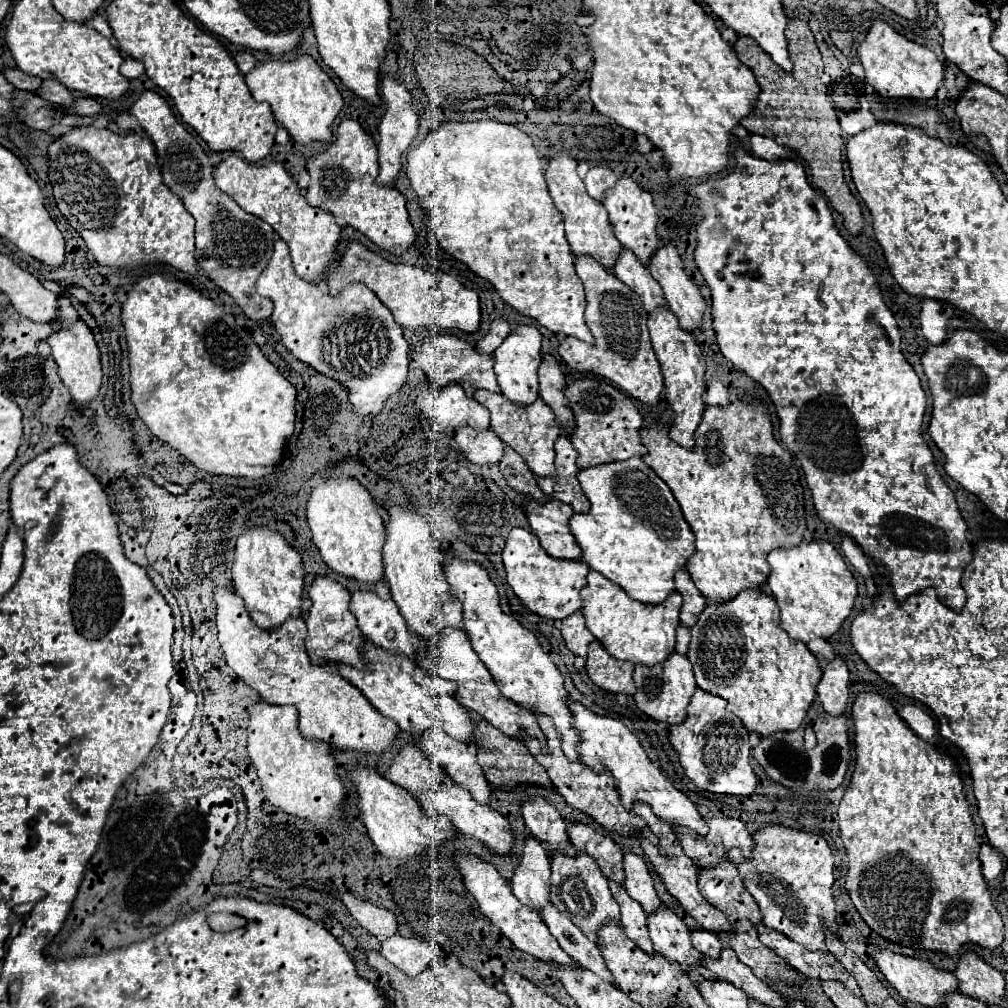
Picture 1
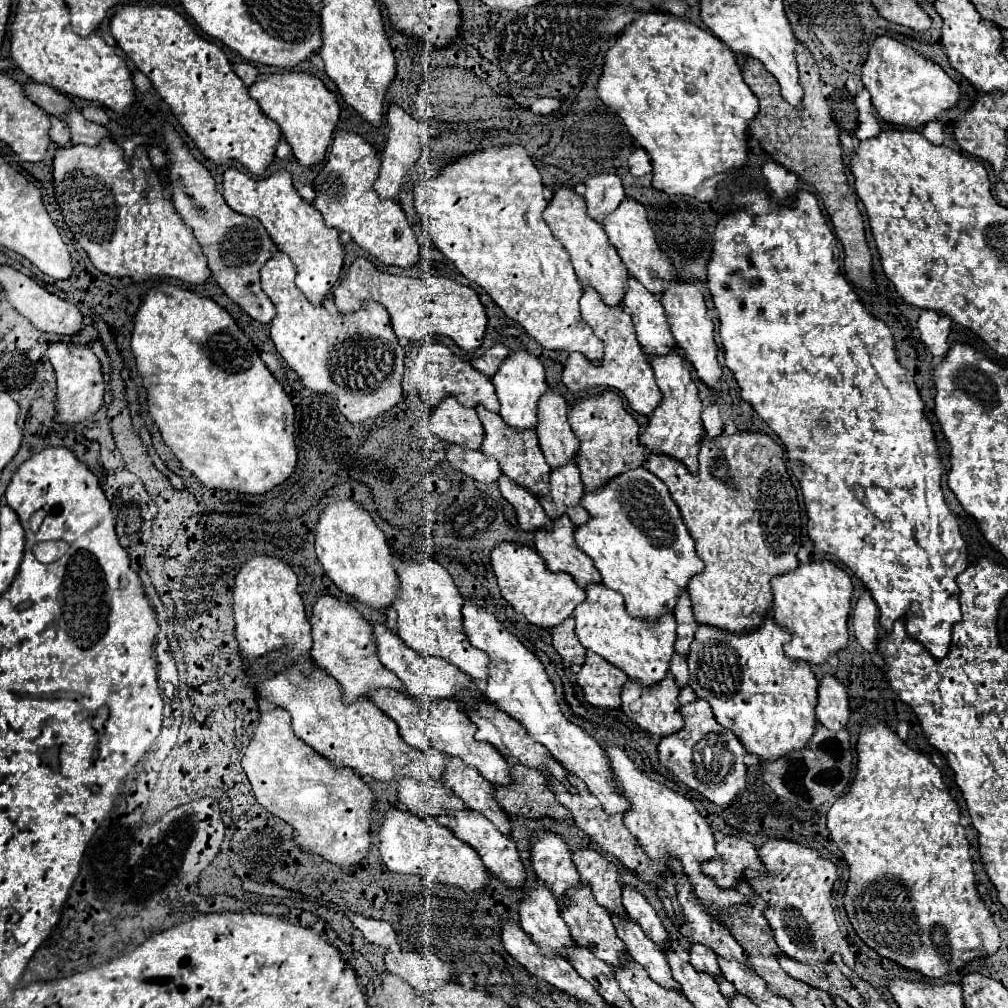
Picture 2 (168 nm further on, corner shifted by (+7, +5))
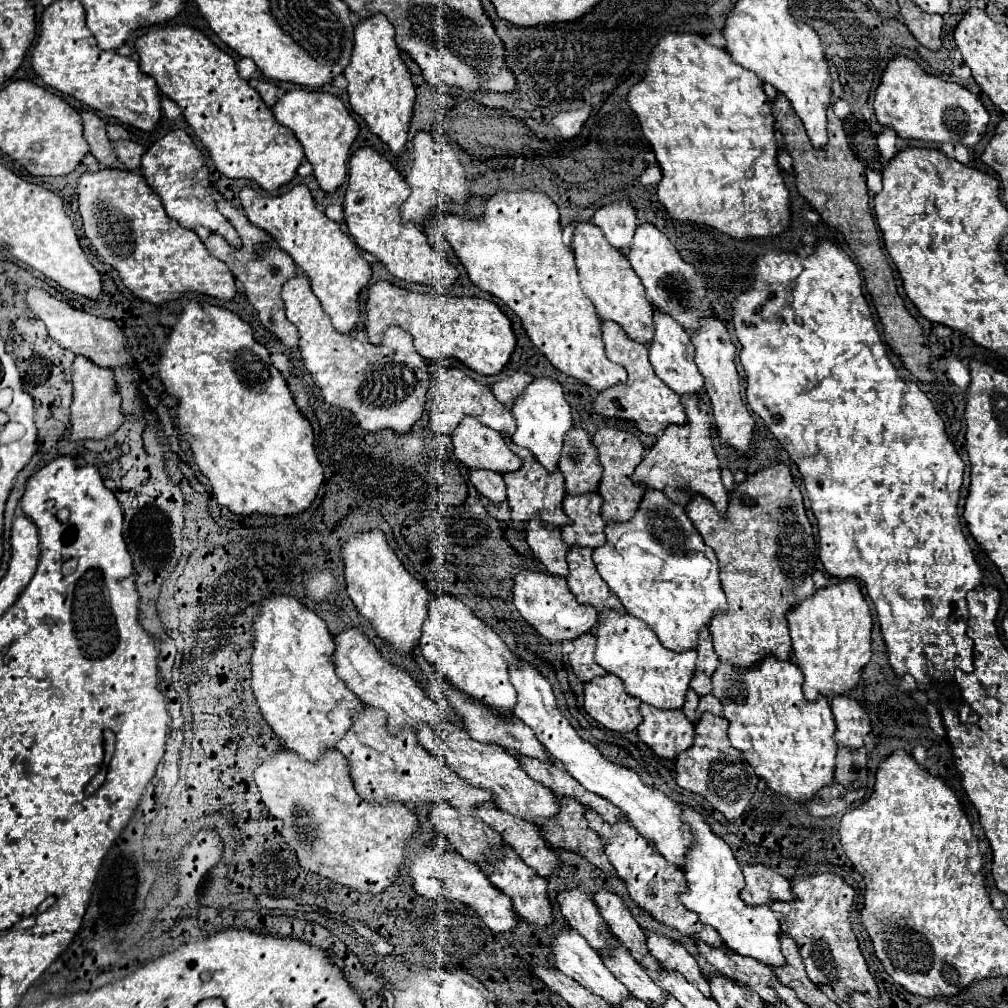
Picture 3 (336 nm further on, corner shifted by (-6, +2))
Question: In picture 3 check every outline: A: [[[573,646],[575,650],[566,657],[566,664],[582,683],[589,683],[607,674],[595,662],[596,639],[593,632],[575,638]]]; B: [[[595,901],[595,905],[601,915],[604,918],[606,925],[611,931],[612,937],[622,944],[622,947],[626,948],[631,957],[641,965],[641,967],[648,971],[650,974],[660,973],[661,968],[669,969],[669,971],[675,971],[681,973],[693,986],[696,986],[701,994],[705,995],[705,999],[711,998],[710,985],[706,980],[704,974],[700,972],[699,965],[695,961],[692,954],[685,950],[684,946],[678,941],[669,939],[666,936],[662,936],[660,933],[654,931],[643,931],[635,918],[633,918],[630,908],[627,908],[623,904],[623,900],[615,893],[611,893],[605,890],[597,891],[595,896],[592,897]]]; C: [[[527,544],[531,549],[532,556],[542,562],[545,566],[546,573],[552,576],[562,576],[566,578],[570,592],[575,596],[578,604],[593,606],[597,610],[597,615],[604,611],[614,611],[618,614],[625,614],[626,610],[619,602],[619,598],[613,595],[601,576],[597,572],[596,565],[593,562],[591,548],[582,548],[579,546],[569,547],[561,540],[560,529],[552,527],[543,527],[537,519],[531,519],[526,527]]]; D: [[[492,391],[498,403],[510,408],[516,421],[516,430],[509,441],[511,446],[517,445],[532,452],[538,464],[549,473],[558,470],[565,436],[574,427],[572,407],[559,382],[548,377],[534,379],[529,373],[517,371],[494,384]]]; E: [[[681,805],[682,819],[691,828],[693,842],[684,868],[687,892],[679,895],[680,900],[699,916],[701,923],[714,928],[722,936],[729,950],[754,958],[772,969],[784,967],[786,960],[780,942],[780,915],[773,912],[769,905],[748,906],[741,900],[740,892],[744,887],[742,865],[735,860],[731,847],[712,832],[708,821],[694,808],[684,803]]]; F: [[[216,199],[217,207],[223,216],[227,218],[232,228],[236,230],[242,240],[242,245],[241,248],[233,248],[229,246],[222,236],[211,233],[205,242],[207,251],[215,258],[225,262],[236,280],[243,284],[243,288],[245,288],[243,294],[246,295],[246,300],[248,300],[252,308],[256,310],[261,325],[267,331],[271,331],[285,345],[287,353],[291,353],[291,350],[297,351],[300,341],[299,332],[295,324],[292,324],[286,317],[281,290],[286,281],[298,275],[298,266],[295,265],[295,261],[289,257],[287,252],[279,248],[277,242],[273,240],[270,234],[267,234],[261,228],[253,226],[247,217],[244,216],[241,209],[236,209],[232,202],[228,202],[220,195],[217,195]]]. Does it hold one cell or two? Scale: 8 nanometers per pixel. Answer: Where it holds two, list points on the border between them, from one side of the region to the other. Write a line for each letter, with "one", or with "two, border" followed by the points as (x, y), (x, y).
A: one
B: two, border (645, 932), (646, 947), (650, 955), (662, 967)
C: two, border (570, 547), (565, 555), (569, 572), (566, 578)
D: two, border (533, 378), (513, 401), (510, 409)
E: one
F: one

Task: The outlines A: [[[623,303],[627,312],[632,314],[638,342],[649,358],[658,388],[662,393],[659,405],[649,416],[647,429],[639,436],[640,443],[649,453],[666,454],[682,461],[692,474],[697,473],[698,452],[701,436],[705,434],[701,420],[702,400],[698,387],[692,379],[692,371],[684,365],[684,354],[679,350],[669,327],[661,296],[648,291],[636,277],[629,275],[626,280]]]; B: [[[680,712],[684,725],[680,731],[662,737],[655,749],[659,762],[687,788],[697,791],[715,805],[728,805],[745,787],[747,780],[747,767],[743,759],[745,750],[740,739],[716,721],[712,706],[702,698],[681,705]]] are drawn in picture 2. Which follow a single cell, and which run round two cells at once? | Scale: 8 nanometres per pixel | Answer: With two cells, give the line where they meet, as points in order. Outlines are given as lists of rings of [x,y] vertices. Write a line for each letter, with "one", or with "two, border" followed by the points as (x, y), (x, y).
A: two, border (676, 346), (665, 353), (653, 354), (648, 357)
B: one

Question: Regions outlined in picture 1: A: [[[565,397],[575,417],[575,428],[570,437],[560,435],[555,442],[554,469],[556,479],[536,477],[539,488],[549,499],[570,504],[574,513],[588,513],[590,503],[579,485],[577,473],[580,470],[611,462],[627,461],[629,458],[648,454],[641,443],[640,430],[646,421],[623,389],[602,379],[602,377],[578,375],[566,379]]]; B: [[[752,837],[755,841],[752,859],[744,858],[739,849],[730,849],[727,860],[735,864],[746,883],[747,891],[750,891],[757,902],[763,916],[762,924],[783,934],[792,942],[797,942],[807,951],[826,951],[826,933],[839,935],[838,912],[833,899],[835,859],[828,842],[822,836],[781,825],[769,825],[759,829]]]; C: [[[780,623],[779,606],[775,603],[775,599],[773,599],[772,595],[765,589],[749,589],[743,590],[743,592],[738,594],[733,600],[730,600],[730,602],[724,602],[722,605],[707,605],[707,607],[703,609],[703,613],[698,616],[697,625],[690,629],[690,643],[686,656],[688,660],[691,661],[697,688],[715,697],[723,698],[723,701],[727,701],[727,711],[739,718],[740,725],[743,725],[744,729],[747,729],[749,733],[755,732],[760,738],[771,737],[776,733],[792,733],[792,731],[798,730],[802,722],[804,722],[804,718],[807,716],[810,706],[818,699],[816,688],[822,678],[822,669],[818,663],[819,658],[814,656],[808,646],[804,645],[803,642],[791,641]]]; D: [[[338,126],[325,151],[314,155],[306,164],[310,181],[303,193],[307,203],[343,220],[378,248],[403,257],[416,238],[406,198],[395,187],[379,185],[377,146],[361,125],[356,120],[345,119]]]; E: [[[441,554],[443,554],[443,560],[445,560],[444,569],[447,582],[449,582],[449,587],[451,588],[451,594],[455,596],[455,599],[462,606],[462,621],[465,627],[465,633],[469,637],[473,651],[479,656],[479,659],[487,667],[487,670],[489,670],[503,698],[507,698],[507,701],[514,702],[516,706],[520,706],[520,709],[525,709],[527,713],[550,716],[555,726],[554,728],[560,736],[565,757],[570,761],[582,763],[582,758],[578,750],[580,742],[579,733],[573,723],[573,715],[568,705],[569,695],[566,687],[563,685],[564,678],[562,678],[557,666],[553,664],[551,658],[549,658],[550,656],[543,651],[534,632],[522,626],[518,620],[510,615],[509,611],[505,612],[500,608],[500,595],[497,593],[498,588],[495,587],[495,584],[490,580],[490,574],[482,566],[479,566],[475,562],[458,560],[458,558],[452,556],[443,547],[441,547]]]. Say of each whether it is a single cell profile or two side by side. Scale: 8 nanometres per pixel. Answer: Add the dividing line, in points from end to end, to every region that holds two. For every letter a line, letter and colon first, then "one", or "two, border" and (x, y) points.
A: two, border (570, 437), (569, 441), (577, 452), (576, 465), (580, 469)
B: one
C: one
D: one
E: one

